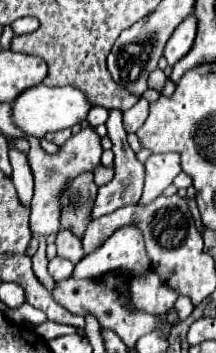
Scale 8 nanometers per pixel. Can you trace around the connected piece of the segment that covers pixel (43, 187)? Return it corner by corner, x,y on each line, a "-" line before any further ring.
92,127
82,129
78,135
70,137
54,155
44,153
44,149
40,147
38,139
30,135
28,139
30,143
30,151
26,153
32,175
34,175
34,199
32,199
32,213
30,213
30,227
34,231
34,235
50,235
56,233
60,229
60,213
62,213
62,203
60,197
62,193
68,189
74,177
78,177
80,173
92,173
98,165
100,165
100,157
102,157
102,145
100,145
100,137
96,135
96,131

